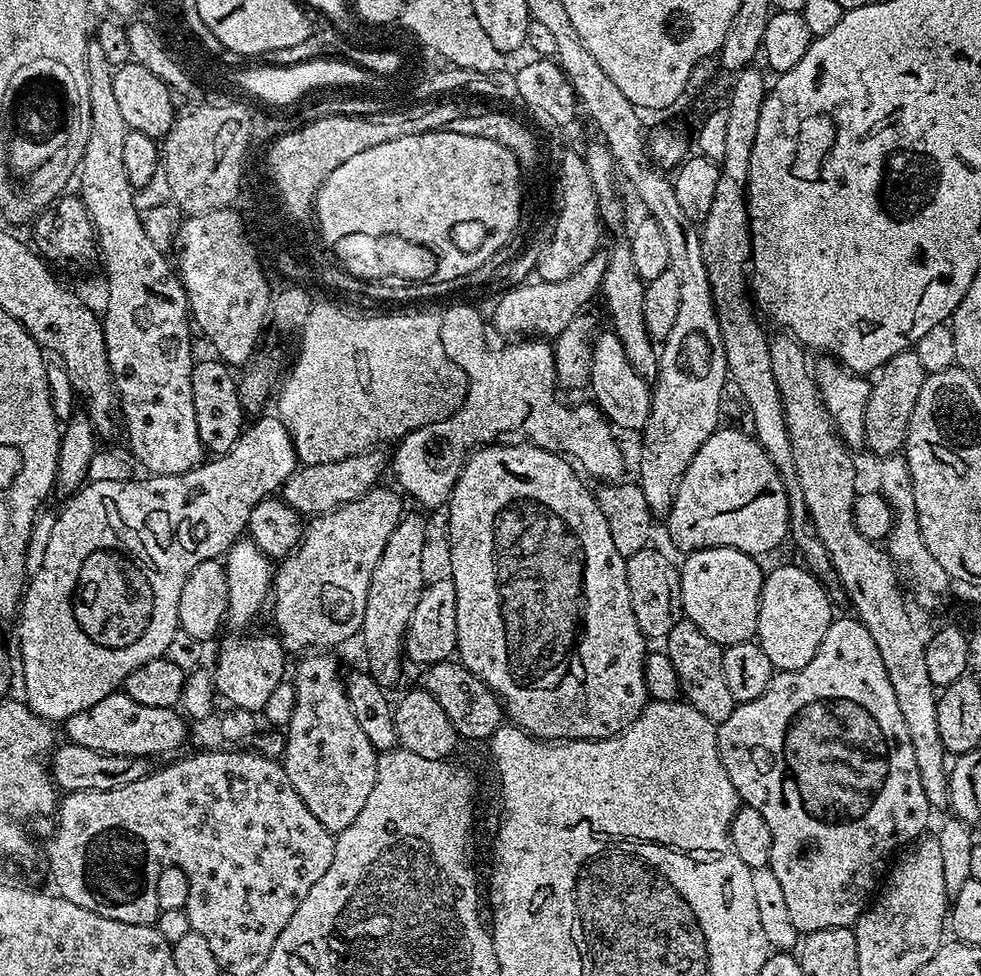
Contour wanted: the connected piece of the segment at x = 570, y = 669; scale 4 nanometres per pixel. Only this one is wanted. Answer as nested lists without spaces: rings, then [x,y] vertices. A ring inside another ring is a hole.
[[[497,442],[494,444],[486,444],[483,448],[473,452],[469,456],[464,464],[462,474],[454,486],[452,498],[446,505],[446,513],[448,512],[448,564],[452,567],[450,579],[454,582],[454,590],[458,594],[456,652],[458,653],[459,663],[463,664],[465,668],[470,669],[478,678],[482,678],[482,682],[486,682],[486,686],[490,686],[490,690],[500,697],[507,719],[515,727],[522,729],[523,732],[530,733],[531,736],[536,737],[538,740],[546,740],[549,742],[559,742],[562,740],[605,740],[611,736],[618,736],[630,727],[635,720],[640,718],[644,712],[645,704],[649,703],[650,700],[648,691],[646,690],[646,678],[644,677],[644,657],[646,655],[646,647],[644,648],[644,644],[646,645],[646,637],[634,618],[634,610],[630,602],[630,586],[626,578],[626,566],[628,562],[625,556],[618,554],[618,546],[614,546],[614,538],[610,534],[610,526],[606,520],[606,514],[602,514],[600,503],[596,500],[593,489],[591,487],[588,489],[580,481],[579,475],[581,476],[581,473],[561,453],[542,450],[538,446],[527,442]]]

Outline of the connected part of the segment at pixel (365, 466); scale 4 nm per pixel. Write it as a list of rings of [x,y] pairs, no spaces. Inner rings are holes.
[[[384,450],[359,452],[338,462],[305,464],[297,467],[296,472],[290,474],[290,478],[286,478],[282,498],[305,518],[322,516],[326,512],[333,512],[335,508],[341,508],[346,502],[362,498],[371,488],[377,487],[381,483],[380,475],[386,472],[389,464],[389,453],[384,453]]]

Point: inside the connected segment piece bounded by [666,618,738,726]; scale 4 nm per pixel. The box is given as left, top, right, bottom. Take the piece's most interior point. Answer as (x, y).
(698, 659)

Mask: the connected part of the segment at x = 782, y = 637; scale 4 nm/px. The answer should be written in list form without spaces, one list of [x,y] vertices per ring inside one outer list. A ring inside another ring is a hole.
[[[784,564],[772,573],[769,571],[760,591],[755,639],[766,650],[773,669],[782,672],[797,672],[812,661],[834,619],[828,592],[820,585],[823,583],[808,568],[796,564]]]

